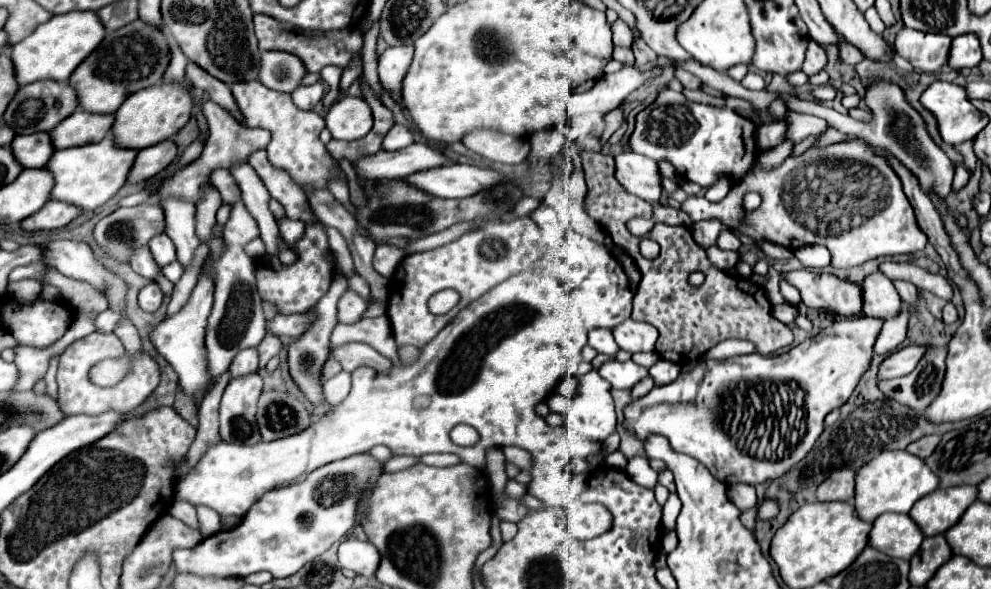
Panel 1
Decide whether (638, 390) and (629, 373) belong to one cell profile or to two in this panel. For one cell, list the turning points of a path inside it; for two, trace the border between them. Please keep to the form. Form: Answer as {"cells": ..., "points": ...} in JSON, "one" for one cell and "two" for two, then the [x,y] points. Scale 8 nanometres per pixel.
{"cells":"two","points":[[631,390],[636,384],[638,384],[638,382],[641,382],[642,380],[644,380],[644,378],[647,378],[649,375]]}

